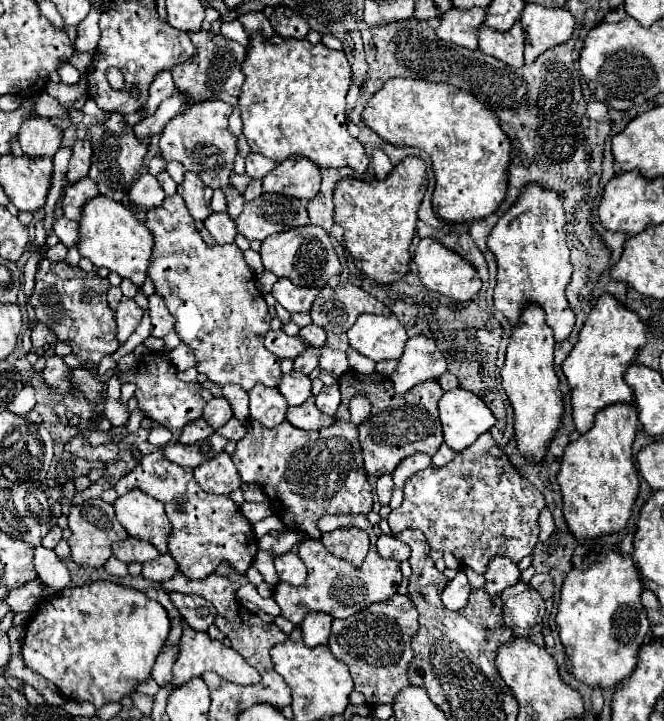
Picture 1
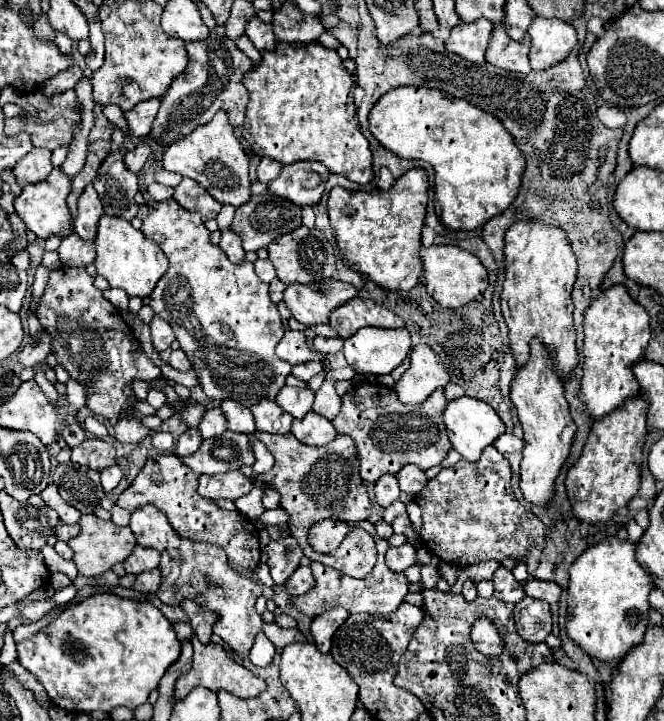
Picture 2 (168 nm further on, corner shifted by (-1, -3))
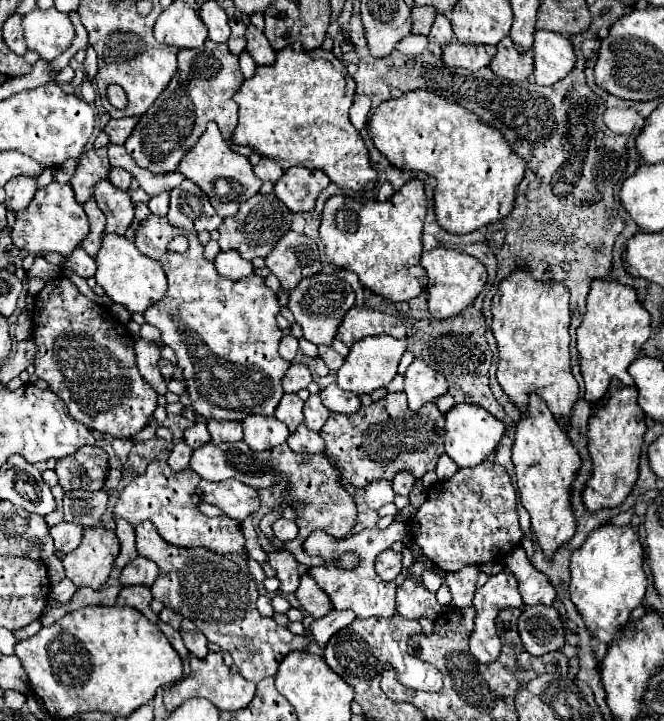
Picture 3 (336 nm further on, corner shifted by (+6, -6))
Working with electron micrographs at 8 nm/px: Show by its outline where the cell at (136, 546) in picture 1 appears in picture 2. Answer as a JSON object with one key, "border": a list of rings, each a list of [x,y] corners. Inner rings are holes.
{"border":[[[135,546],[135,550],[131,552],[131,556],[125,560],[125,570],[127,574],[141,574],[145,570],[153,570],[159,568],[159,554],[153,548],[141,548]]]}

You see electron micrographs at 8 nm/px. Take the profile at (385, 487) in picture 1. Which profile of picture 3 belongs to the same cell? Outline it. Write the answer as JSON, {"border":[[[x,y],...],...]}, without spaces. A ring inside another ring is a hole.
{"border":[[[378,479],[378,481],[372,481],[368,487],[366,487],[366,503],[370,509],[380,509],[388,503],[394,501],[394,491],[392,491],[392,485],[390,481],[386,479]]]}

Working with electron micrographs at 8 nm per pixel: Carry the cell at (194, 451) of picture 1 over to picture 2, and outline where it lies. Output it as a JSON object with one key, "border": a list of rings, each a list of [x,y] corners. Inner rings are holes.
{"border":[[[227,430],[219,438],[203,440],[201,448],[181,458],[195,474],[225,474],[229,470],[239,470],[243,466],[253,466],[255,456],[251,450],[251,442],[247,434],[237,434]]]}

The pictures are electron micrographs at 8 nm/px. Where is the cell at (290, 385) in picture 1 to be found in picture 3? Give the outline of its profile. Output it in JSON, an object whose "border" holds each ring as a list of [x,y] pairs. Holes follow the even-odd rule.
{"border":[[[284,393],[276,411],[274,411],[274,417],[282,423],[288,425],[290,433],[304,421],[304,415],[302,415],[302,407],[304,407],[304,401],[294,395],[294,393]]]}

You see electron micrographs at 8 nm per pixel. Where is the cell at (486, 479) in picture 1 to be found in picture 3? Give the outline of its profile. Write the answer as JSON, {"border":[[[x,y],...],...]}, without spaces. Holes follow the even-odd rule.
{"border":[[[482,461],[472,469],[458,469],[450,479],[438,481],[426,491],[426,501],[418,507],[408,523],[414,541],[422,547],[426,557],[438,565],[442,571],[458,571],[464,565],[482,565],[492,559],[504,559],[522,541],[522,529],[518,523],[516,493],[510,475],[502,465]]]}

